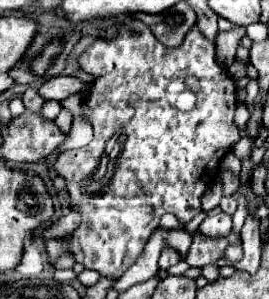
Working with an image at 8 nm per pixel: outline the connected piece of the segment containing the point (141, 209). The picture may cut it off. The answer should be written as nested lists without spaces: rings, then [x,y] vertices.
[[[131,19],[131,23],[125,23],[125,25],[119,27],[115,37],[111,37],[111,39],[99,37],[87,51],[83,51],[81,57],[79,57],[79,67],[81,67],[81,71],[91,73],[95,77],[93,85],[89,87],[87,95],[81,101],[83,111],[85,111],[83,117],[91,123],[95,135],[93,135],[93,141],[87,147],[63,151],[63,153],[59,153],[57,161],[53,163],[55,171],[59,173],[59,177],[63,177],[67,181],[67,191],[69,191],[69,199],[71,199],[69,207],[75,209],[81,215],[79,227],[71,235],[65,237],[67,239],[67,251],[73,255],[75,263],[81,263],[85,269],[93,269],[101,277],[119,279],[137,261],[137,257],[141,255],[147,239],[151,237],[151,233],[159,225],[159,219],[165,213],[173,213],[179,219],[179,223],[185,225],[185,223],[189,223],[201,211],[201,195],[203,195],[203,191],[211,185],[211,181],[215,183],[221,159],[231,149],[231,145],[235,145],[241,139],[239,137],[239,129],[233,123],[233,113],[235,113],[235,107],[237,107],[237,97],[235,97],[237,95],[237,87],[235,87],[235,81],[229,77],[229,73],[225,73],[221,69],[221,65],[215,61],[215,45],[199,31],[197,25],[191,27],[191,31],[185,35],[185,41],[181,43],[181,47],[169,49],[169,47],[163,47],[155,39],[151,29],[143,21]]]

